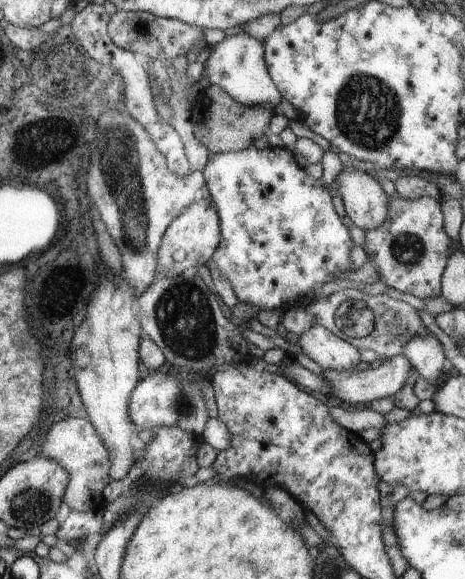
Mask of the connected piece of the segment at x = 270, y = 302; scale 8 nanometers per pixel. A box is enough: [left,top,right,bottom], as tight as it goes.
[202,146,357,313]

